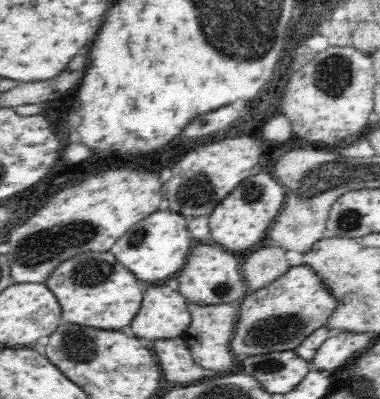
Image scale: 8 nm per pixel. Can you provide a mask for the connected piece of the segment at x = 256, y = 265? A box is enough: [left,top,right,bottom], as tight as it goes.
[240,246,288,292]

